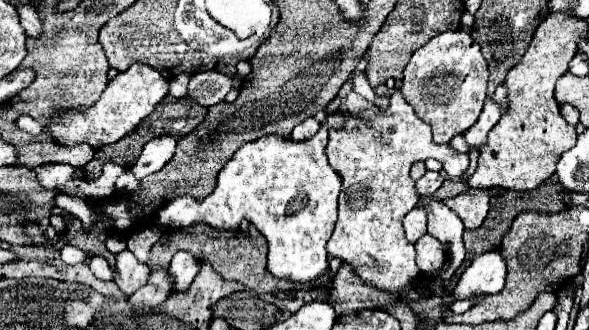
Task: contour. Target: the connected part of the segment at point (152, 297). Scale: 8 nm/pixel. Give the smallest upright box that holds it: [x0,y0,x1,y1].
[130,268,172,306]

